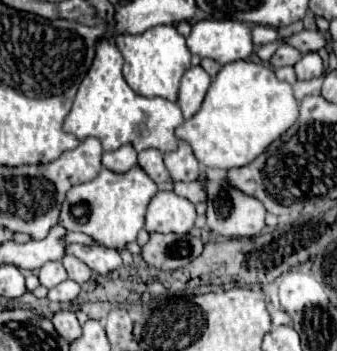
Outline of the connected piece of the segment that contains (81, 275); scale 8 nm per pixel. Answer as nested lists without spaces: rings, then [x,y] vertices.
[[[66,254],[64,260],[62,260],[62,264],[64,264],[64,268],[66,268],[70,280],[74,280],[74,282],[78,282],[78,284],[84,284],[86,280],[90,280],[92,270],[90,270],[82,260],[78,260],[76,256]]]

